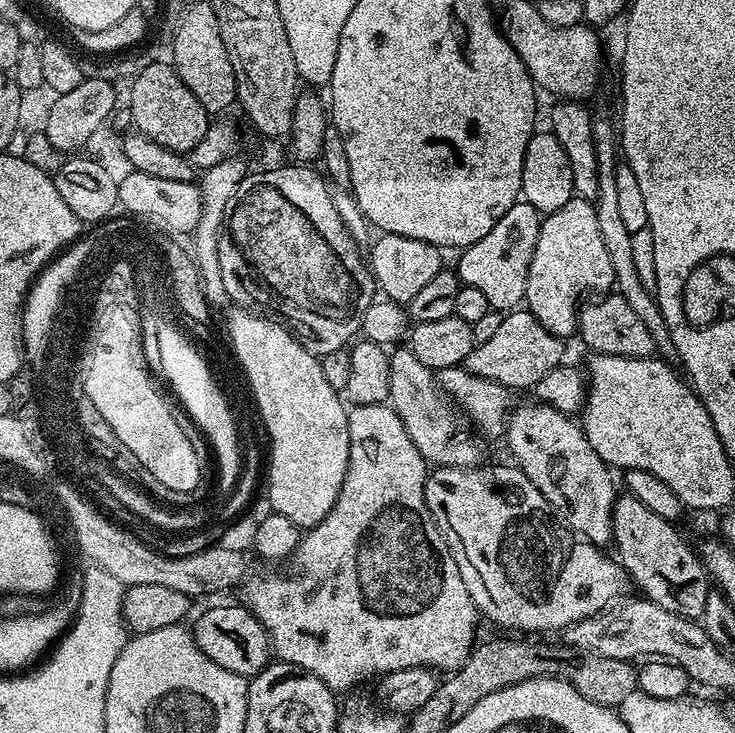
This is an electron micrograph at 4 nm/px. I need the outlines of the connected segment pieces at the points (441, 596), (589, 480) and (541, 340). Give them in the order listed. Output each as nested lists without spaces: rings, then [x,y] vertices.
[[[390,403],[357,404],[349,407],[347,413],[350,458],[348,459],[346,478],[342,482],[338,498],[334,502],[330,514],[326,514],[326,518],[322,518],[322,522],[318,522],[301,535],[296,553],[290,558],[293,572],[288,572],[285,576],[260,576],[257,580],[252,578],[242,588],[245,596],[243,599],[246,601],[247,607],[252,609],[258,622],[262,622],[262,626],[268,631],[271,651],[275,655],[277,652],[280,655],[277,657],[283,663],[292,664],[304,672],[314,674],[336,694],[350,691],[355,684],[360,684],[363,680],[370,679],[371,676],[376,678],[385,672],[394,670],[431,668],[444,674],[451,674],[466,663],[478,640],[478,637],[476,638],[476,619],[478,620],[476,604],[466,590],[466,582],[462,582],[458,562],[454,562],[454,554],[450,554],[450,546],[446,546],[446,538],[442,538],[442,534],[426,506],[424,487],[430,471],[428,461],[424,460],[414,442],[411,441],[402,418],[398,416]]]
[[[543,402],[513,407],[506,425],[506,441],[515,467],[521,468],[538,486],[549,509],[560,515],[559,523],[590,544],[608,546],[614,540],[612,506],[618,489],[612,485],[613,473],[584,436],[584,429],[571,415],[554,410]]]
[[[513,310],[504,316],[502,326],[488,339],[477,344],[464,359],[463,368],[470,374],[478,374],[478,378],[490,378],[490,382],[498,382],[509,390],[515,388],[535,389],[536,384],[550,374],[550,370],[561,367],[564,356],[565,341],[561,337],[550,334],[538,318],[527,310]]]

